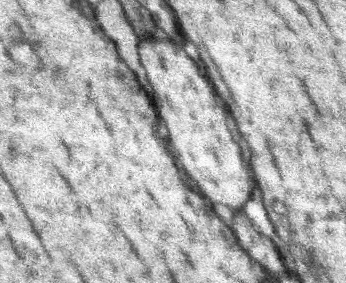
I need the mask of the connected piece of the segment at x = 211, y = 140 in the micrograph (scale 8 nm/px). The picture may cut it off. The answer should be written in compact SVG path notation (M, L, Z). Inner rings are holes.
M147 38L138 45L139 60L154 90L155 108L164 122L171 151L187 179L213 206L228 206L234 214L243 210L258 186L242 164L240 146L228 130L222 108L216 104L214 88L198 74L198 66L170 38Z

